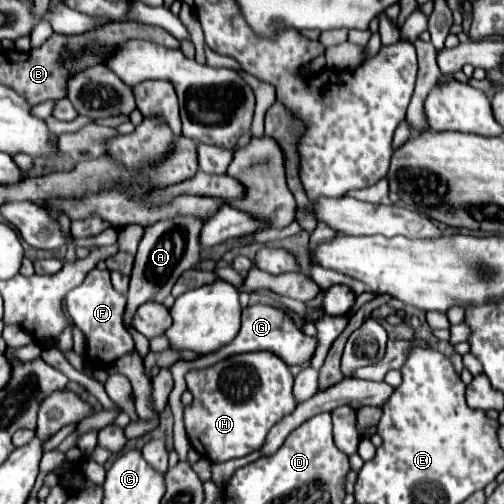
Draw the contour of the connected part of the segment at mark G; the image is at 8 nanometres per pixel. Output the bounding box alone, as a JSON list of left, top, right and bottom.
[169,304,317,420]

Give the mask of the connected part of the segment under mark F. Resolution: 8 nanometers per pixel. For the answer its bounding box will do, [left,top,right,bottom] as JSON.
[65,268,135,370]

